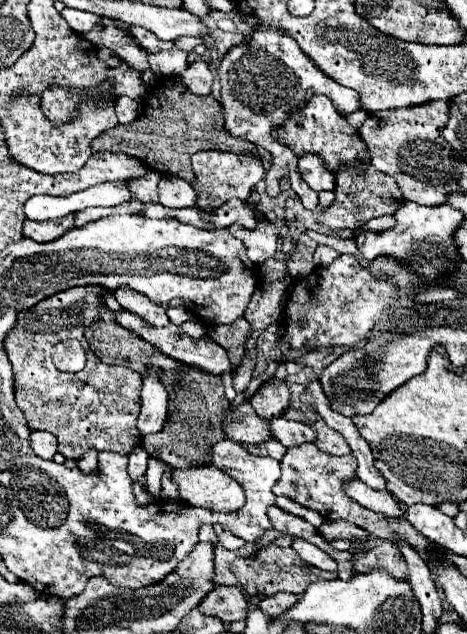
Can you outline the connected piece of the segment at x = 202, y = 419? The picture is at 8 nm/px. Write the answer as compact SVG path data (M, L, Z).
M190 367L190 371L184 371L180 375L180 383L178 383L178 391L170 395L168 399L168 421L166 427L162 429L162 435L148 435L142 441L142 447L148 453L158 453L158 457L172 465L172 467L192 467L192 465L208 465L212 461L212 447L214 443L222 441L226 435L220 431L220 421L222 415L226 413L228 407L228 399L224 397L224 387L222 387L222 379L220 375L212 375L212 373L204 373L196 367Z

